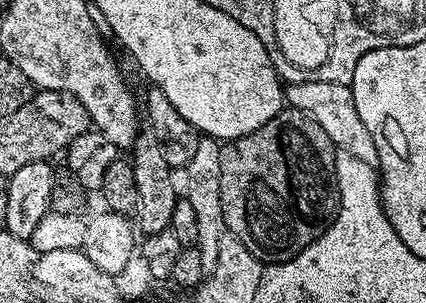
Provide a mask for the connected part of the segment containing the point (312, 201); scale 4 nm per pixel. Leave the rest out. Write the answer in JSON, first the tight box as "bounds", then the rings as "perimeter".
{"bounds":[220,107,338,263],"perimeter":[[[291,107],[280,110],[274,119],[262,123],[250,135],[225,141],[220,146],[220,202],[224,228],[237,237],[261,263],[288,261],[314,239],[323,235],[336,216],[338,198],[334,188],[334,163],[337,150],[331,139],[302,111]]]}

